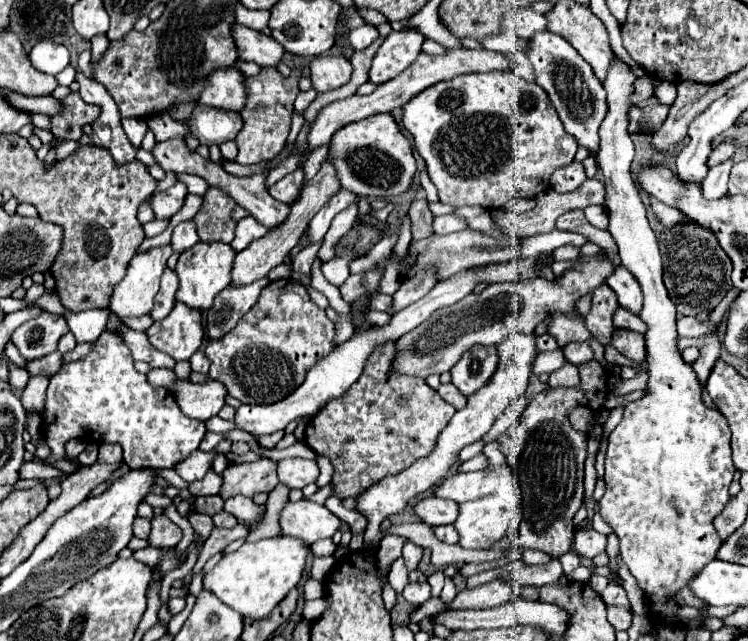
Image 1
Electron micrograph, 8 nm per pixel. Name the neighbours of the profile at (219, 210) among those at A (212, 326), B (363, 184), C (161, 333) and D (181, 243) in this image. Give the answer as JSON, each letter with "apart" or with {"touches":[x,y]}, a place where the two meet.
{"A":"apart","B":"apart","C":"apart","D":{"touches":[196,229]}}

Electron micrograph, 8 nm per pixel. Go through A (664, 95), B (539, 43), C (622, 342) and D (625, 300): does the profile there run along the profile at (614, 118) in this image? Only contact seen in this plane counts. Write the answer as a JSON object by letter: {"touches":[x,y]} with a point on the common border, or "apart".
{"A":"apart","B":{"touches":[604,117]},"C":{"touches":[645,347]},"D":{"touches":[638,282]}}

